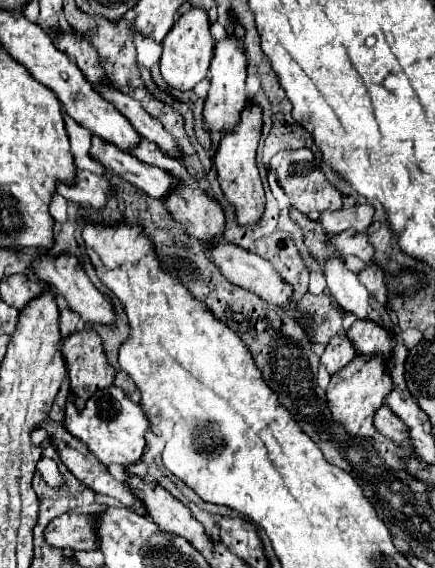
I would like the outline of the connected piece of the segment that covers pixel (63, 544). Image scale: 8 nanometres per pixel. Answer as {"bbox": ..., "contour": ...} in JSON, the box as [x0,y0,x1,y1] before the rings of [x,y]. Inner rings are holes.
{"bbox":[45,515,97,551],"contour":[[[59,515],[45,529],[45,541],[57,549],[93,551],[97,549],[95,523],[91,515]]]}

